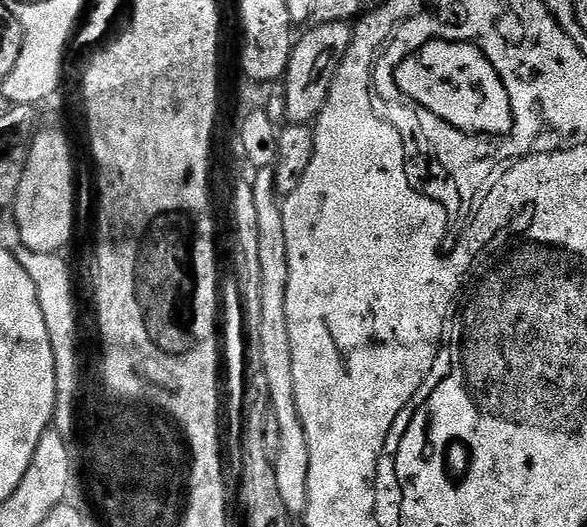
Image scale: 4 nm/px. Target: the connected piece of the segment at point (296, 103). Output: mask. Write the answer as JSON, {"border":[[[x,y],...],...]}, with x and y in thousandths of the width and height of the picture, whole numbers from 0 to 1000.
{"border":[[[591,44],[530,46],[521,59],[516,70],[509,68],[503,76],[501,91],[494,95],[494,118],[484,148],[487,230],[504,237],[528,237],[540,231],[562,178],[569,144],[583,125],[600,68],[598,49]]]}

